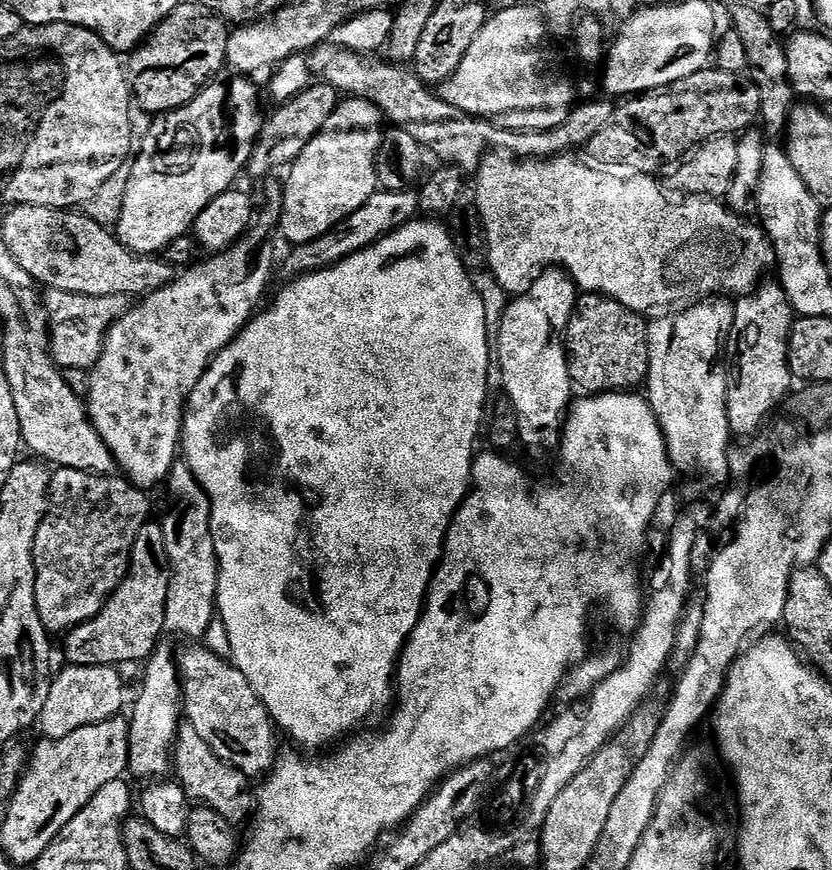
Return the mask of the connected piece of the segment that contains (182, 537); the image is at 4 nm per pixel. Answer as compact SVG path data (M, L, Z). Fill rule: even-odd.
M177 459L166 481L172 495L172 512L162 520L168 565L172 571L170 590L166 594L165 633L185 636L185 641L200 642L205 639L208 627L217 619L216 595L220 563L212 537L212 503L188 469L188 464Z

